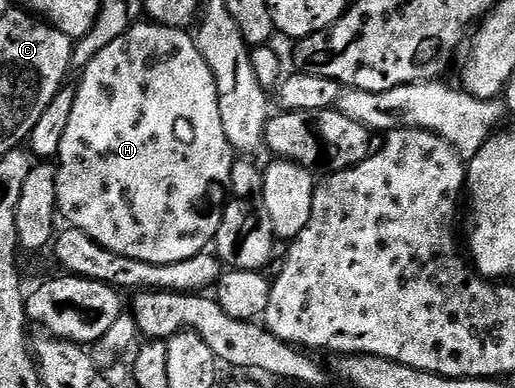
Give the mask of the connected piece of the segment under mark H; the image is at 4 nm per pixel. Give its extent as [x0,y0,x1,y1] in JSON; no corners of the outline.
[57,20,237,264]

